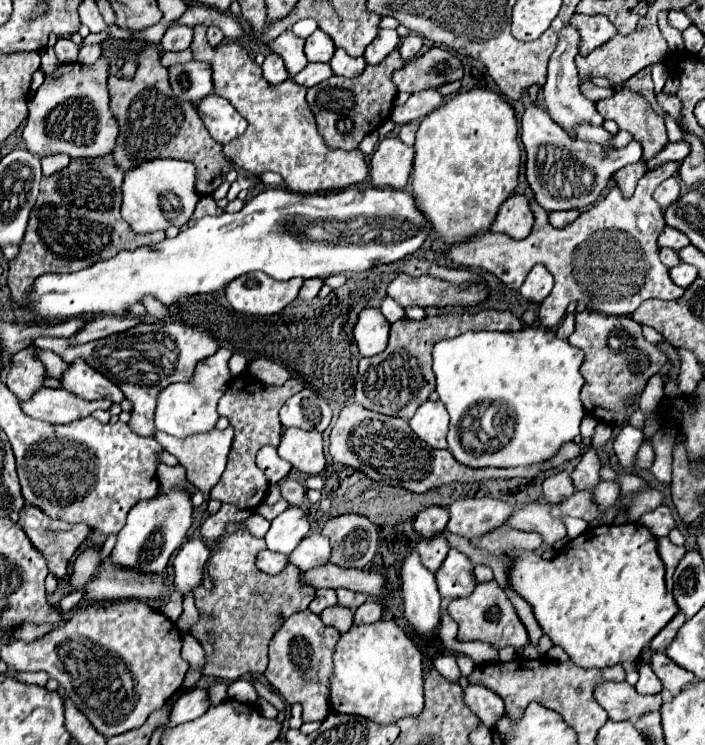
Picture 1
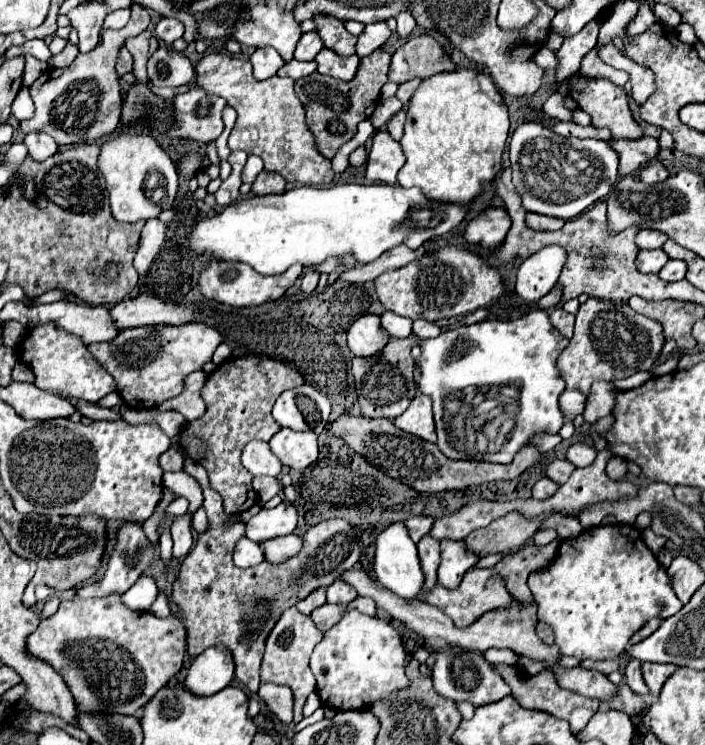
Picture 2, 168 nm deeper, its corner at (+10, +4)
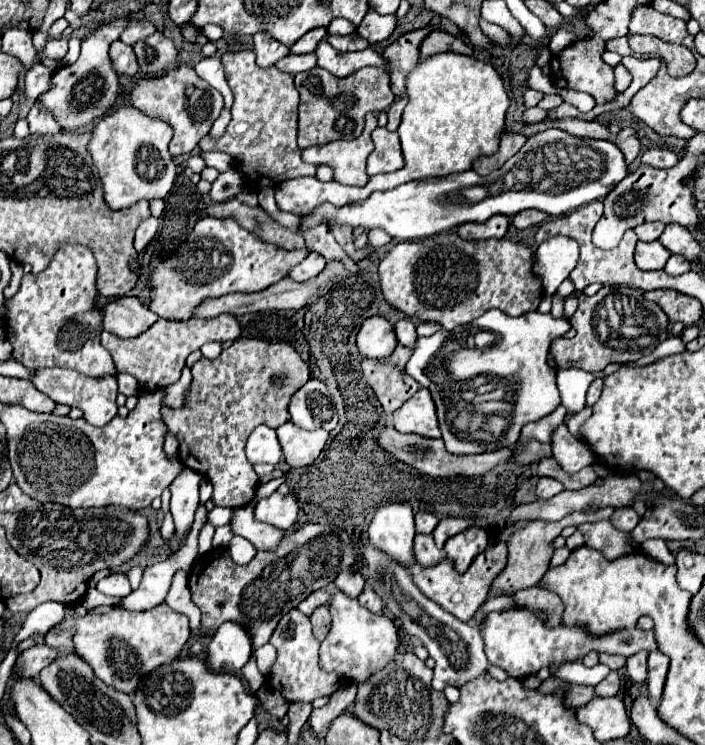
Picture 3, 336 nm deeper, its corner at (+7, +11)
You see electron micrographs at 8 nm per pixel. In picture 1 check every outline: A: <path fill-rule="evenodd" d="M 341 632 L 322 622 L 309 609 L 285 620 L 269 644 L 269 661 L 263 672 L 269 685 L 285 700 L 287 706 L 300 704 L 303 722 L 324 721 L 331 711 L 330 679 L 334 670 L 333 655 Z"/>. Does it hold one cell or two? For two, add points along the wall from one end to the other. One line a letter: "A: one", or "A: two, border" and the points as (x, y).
A: one

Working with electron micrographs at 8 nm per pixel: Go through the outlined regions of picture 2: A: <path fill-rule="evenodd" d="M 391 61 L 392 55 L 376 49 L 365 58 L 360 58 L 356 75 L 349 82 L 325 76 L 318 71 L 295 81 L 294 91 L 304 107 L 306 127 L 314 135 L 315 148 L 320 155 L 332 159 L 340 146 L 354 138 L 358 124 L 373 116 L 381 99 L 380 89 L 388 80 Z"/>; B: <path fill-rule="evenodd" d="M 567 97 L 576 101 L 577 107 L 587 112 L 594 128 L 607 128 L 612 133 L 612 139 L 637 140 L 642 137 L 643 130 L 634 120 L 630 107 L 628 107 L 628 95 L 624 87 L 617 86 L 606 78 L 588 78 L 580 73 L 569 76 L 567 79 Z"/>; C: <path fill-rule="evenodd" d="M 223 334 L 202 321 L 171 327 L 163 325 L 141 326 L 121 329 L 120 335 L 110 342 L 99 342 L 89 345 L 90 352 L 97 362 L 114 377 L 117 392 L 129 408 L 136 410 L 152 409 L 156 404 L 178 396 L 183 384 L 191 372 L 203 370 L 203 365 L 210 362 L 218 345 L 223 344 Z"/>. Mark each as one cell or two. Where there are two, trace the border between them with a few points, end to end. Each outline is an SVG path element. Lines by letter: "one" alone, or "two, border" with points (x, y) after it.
A: one
B: one
C: one

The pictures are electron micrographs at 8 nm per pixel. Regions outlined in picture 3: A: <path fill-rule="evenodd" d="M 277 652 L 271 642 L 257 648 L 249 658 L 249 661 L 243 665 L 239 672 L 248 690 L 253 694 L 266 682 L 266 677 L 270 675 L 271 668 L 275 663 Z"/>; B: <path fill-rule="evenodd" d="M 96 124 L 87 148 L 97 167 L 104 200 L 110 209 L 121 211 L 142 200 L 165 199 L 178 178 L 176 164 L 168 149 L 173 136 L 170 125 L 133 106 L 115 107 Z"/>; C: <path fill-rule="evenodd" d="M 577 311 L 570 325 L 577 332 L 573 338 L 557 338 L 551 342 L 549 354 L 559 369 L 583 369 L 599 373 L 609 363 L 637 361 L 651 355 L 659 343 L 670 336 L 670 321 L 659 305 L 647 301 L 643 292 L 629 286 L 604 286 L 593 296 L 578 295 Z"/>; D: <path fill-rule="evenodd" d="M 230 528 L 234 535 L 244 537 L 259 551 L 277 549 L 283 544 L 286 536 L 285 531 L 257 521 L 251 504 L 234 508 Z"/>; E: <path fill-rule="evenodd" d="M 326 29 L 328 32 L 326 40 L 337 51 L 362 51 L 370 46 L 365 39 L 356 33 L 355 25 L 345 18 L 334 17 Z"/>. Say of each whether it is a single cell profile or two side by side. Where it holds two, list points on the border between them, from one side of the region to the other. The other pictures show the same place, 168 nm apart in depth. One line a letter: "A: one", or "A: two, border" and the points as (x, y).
A: two, border (253, 653), (256, 666), (265, 678)
B: one
C: one
D: one
E: two, border (355, 32), (341, 34), (328, 34)

